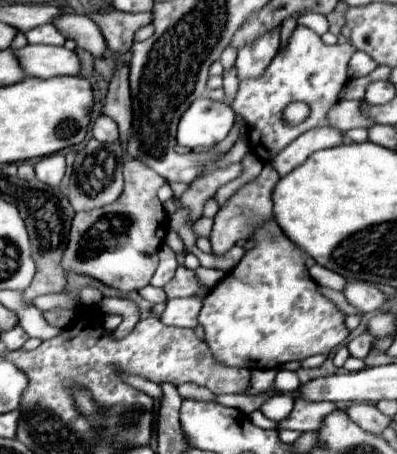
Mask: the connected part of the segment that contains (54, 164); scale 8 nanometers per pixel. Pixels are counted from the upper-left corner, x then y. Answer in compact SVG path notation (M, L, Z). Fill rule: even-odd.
M54 153L48 157L42 157L36 165L36 177L38 181L50 185L50 187L58 187L62 177L64 177L64 169L66 169L66 161L62 153Z

